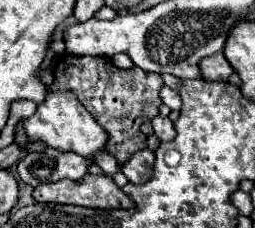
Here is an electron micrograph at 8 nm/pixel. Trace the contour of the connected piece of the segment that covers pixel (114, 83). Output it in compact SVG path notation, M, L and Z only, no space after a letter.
M65 54L61 56L57 68L55 68L55 78L53 78L53 84L47 86L47 94L51 92L57 92L57 90L69 90L77 96L77 100L95 116L95 120L107 130L109 134L109 142L107 142L107 150L117 158L119 164L125 164L135 152L147 148L147 136L139 130L139 126L147 120L153 120L157 114L159 114L159 106L163 104L161 102L161 96L159 96L159 90L163 88L163 78L161 74L149 74L149 72L143 72L141 68L133 66L129 70L123 70L123 68L117 68L111 58L101 58L101 56L71 56L71 54Z

